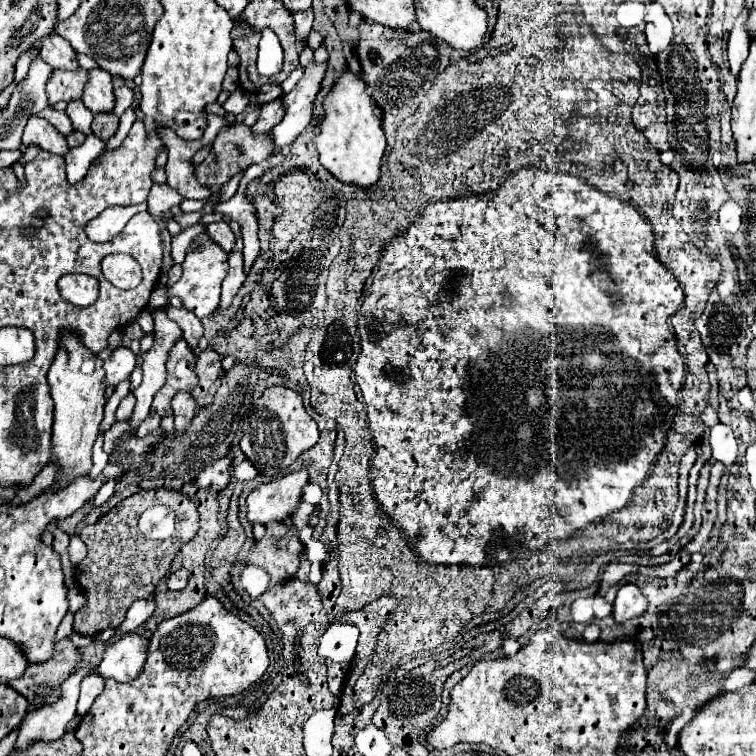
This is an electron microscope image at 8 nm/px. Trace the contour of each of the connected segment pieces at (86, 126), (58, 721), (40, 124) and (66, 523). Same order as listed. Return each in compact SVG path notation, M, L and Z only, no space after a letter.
M75 100L75 102L69 102L67 106L67 116L71 118L73 122L73 128L77 132L83 132L83 134L91 134L91 122L93 122L93 112L89 112L89 108L85 108L85 104L81 100Z
M93 666L77 668L77 672L73 672L61 684L61 696L57 698L57 702L31 710L19 728L19 738L15 742L15 748L27 748L33 740L39 740L39 738L41 740L61 738L67 732L69 722L77 718L75 706L79 696L79 684L85 676L93 672L95 672Z
M29 118L25 132L23 132L23 144L25 146L39 146L43 150L49 150L53 154L65 156L67 152L67 144L65 144L65 136L59 134L47 120L43 118Z
M89 500L89 502L85 502L75 514L71 514L69 518L65 518L65 520L59 520L59 528L63 530L63 532L67 532L69 536L73 536L75 534L75 526L79 524L79 520L85 516L85 514L89 514L89 508L91 508L91 504L93 504L93 500Z

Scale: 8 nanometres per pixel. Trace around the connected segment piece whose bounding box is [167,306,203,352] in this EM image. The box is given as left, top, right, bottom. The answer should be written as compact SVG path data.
M167 308L167 314L179 322L181 330L183 330L183 340L189 344L189 348L193 352L197 352L197 344L203 336L203 324L201 320L197 320L197 316L193 316L191 312L185 312L185 308Z

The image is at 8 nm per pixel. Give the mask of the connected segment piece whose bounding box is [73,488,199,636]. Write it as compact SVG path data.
M143 490L137 492L117 506L113 506L101 520L97 520L91 526L85 526L79 534L79 538L87 544L87 556L85 560L77 566L75 570L75 582L79 586L79 592L87 598L85 606L75 612L75 624L73 632L83 634L83 636L97 636L107 628L117 628L123 618L127 608L139 600L139 598L151 598L159 580L169 574L169 566L173 556L181 550L185 542L189 542L199 530L199 514L195 504L175 492L175 490Z

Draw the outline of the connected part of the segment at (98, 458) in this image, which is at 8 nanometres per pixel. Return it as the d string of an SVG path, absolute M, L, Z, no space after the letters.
M99 432L97 440L95 440L95 446L93 446L93 468L91 468L91 472L89 472L89 478L91 478L91 480L99 478L105 466L107 466L107 454L103 452L103 434Z

